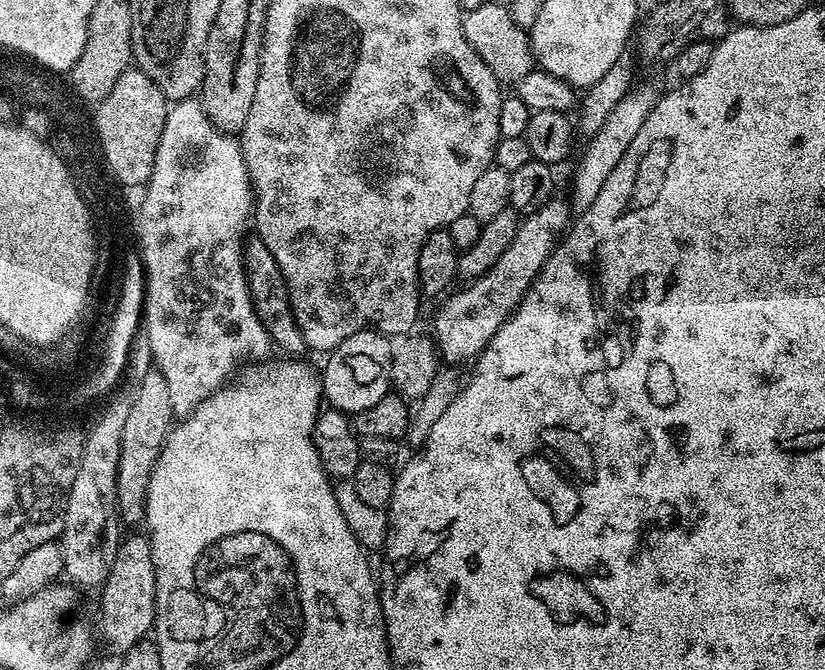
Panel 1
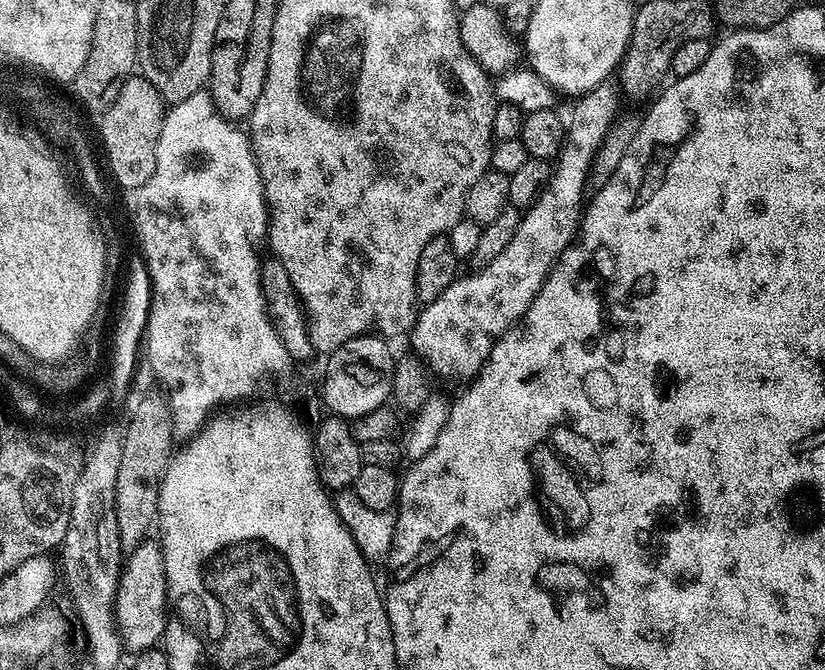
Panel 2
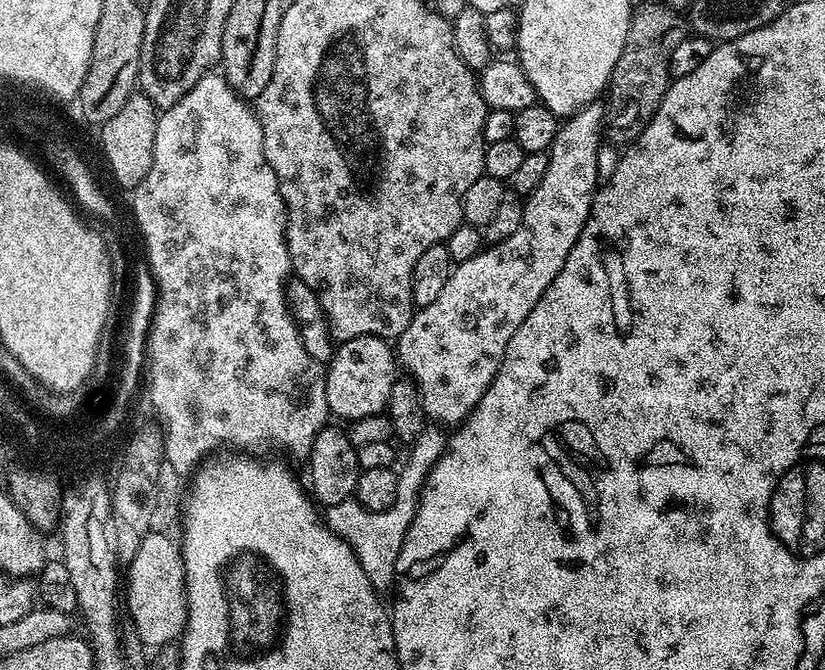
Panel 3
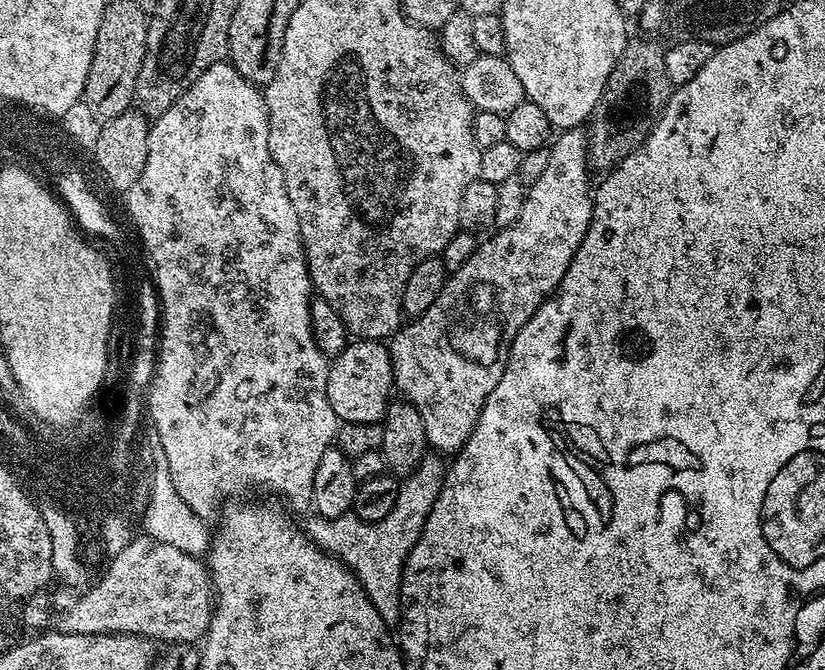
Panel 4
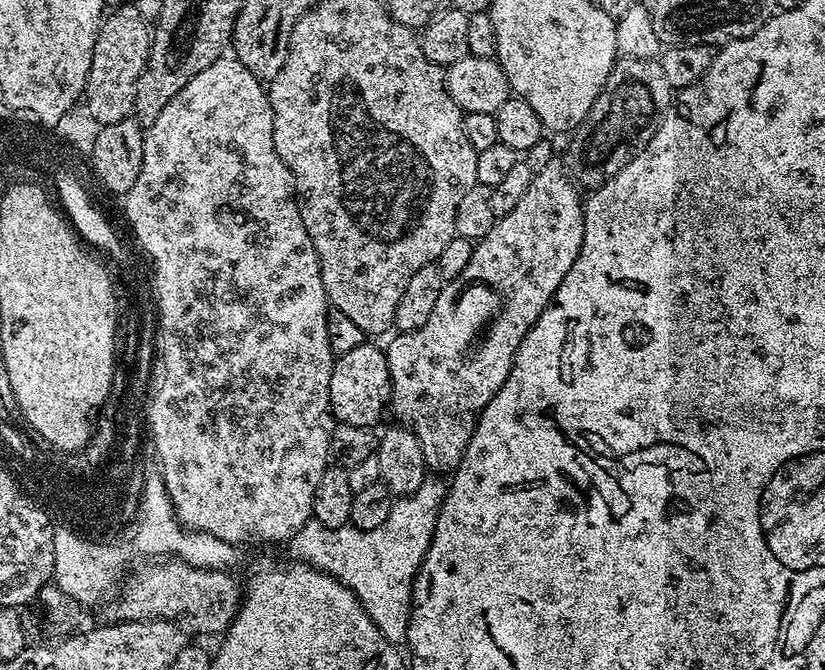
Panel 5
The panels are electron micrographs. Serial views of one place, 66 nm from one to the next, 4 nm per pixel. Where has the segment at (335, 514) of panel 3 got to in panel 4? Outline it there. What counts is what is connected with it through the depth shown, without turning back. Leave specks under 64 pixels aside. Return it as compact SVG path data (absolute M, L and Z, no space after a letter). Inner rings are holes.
M436 454L425 455L424 461L411 476L403 481L398 502L394 502L394 510L386 514L378 522L368 524L355 514L339 516L331 520L315 514L307 517L306 531L311 540L322 551L341 560L358 578L362 590L374 604L378 612L389 626L399 625L400 619L400 583L404 573L404 563L412 547L418 542L422 530L426 526L426 518L430 510L434 510L434 502L438 502L438 494L444 485L445 461Z

